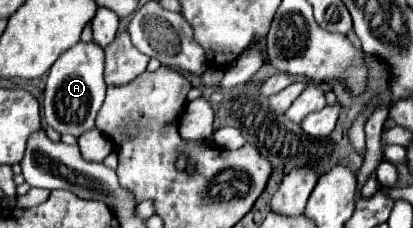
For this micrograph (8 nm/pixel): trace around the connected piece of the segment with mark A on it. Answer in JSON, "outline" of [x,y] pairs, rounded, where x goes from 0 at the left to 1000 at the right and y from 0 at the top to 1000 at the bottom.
{"outline":[[[186,184],[177,211],[157,219],[138,254],[114,333],[104,447],[114,544],[128,553],[138,579],[157,579],[182,605],[225,570],[235,491],[254,430],[254,386],[259,368],[249,351],[249,219],[230,202],[230,184]]]}

